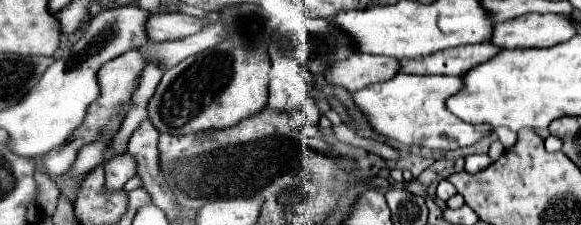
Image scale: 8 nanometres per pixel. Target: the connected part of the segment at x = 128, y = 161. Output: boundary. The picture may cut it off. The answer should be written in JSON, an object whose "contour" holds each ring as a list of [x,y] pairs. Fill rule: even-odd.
{"contour":[[[129,153],[105,161],[105,167],[107,189],[123,189],[125,181],[129,181],[135,175],[135,159]]]}

